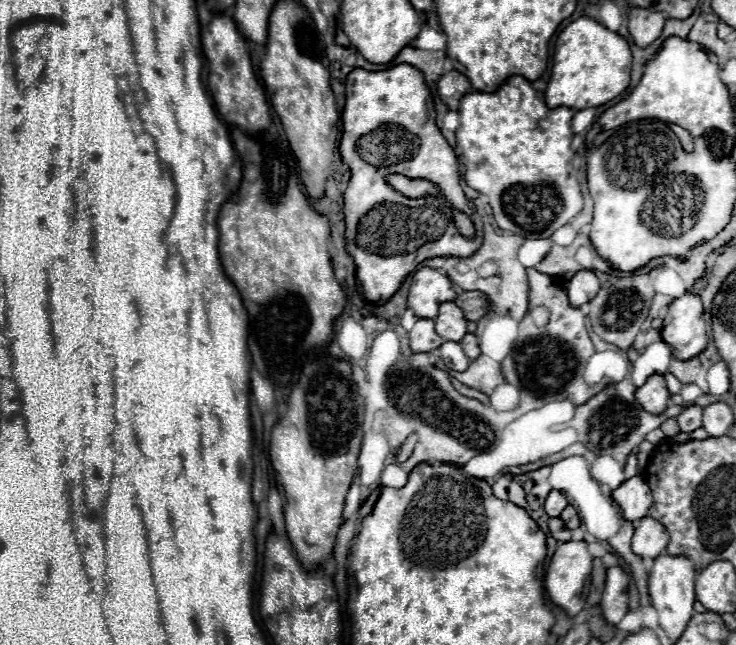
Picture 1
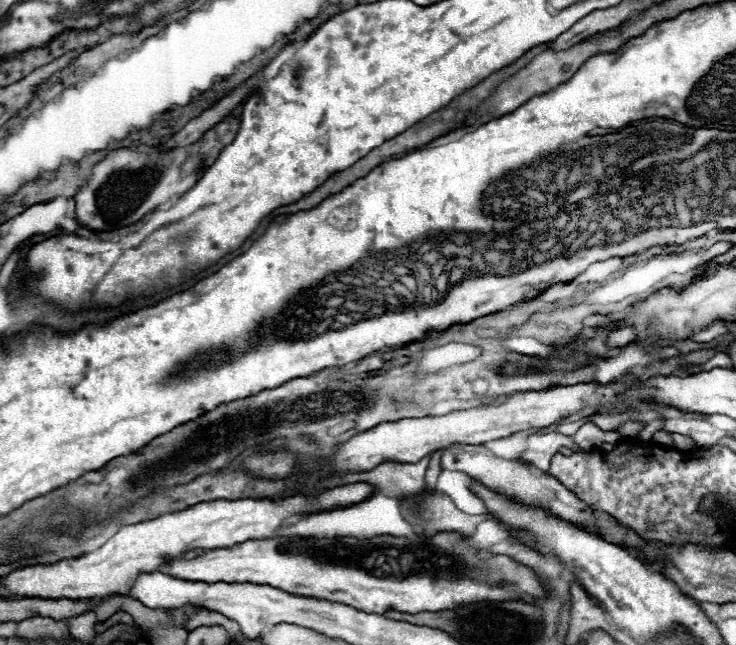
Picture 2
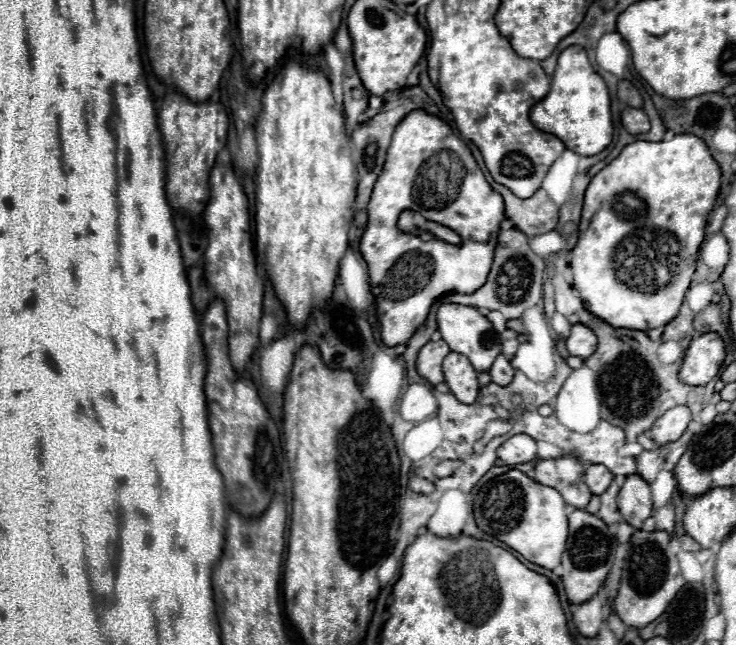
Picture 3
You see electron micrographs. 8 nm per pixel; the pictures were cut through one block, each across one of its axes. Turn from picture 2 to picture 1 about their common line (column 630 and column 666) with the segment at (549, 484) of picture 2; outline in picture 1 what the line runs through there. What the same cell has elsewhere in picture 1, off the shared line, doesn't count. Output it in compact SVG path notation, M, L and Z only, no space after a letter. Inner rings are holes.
M648 516L642 518L632 536L632 552L640 558L656 560L666 552L666 546L668 546L666 528Z

